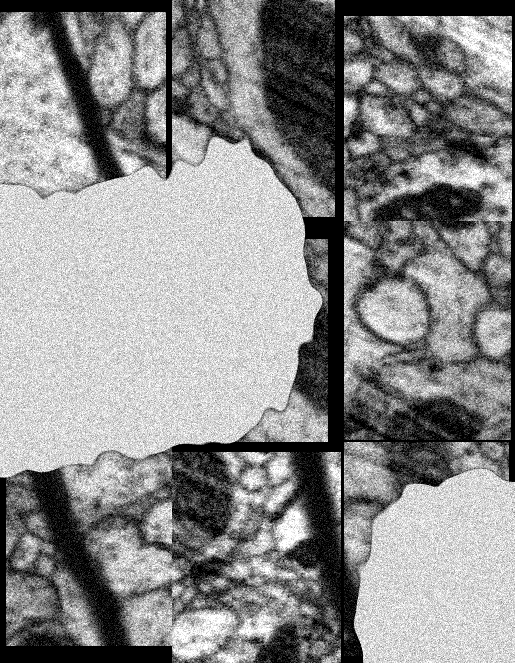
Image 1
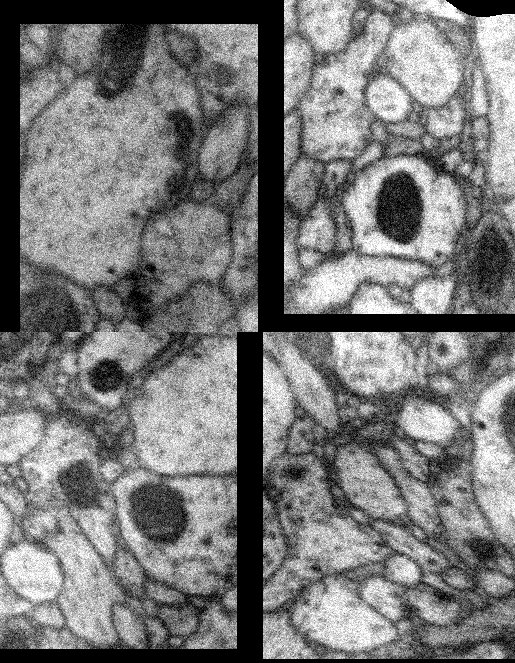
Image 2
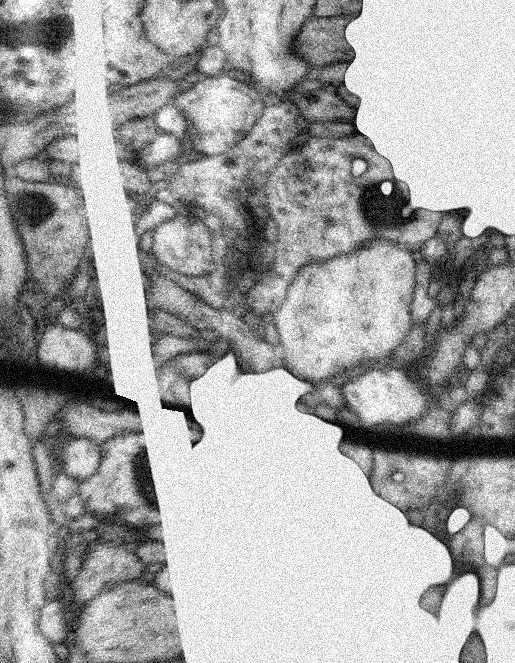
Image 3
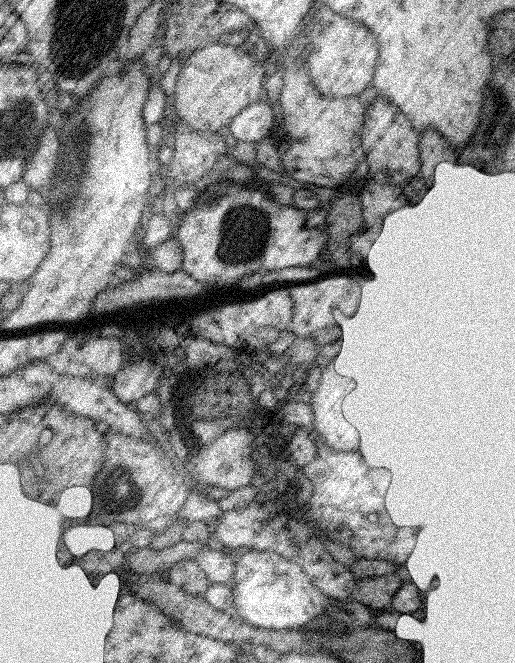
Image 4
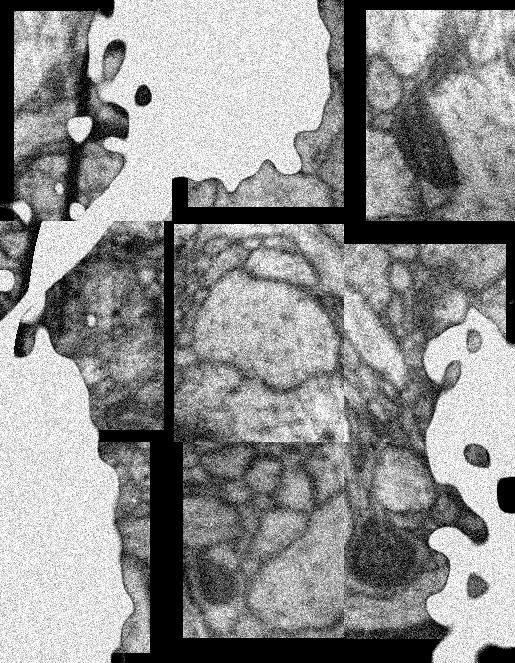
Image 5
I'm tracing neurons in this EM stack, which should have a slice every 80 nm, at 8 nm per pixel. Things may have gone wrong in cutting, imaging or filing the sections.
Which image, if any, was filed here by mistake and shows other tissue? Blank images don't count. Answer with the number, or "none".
none

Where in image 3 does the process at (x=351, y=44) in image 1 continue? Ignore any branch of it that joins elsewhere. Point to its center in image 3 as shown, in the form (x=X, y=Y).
(x=128, y=176)

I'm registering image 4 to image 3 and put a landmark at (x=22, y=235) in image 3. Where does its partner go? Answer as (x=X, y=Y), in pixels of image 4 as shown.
(x=111, y=473)

